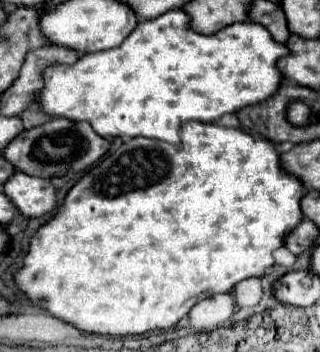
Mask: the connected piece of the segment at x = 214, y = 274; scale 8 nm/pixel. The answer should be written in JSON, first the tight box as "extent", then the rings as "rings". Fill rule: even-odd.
{"extent":[16,122,304,336],"rings":[[[190,122],[182,128],[182,140],[176,146],[170,146],[160,140],[128,140],[108,158],[104,158],[96,168],[92,168],[80,182],[72,186],[64,204],[58,208],[56,216],[42,226],[32,242],[30,252],[24,258],[24,268],[16,274],[16,284],[26,292],[26,296],[36,300],[46,300],[44,308],[56,318],[76,326],[82,332],[110,334],[110,336],[126,336],[126,334],[144,334],[148,330],[164,330],[172,328],[178,320],[188,316],[192,306],[204,298],[210,298],[220,292],[232,292],[234,286],[246,278],[262,278],[266,268],[274,264],[272,252],[284,246],[286,234],[290,234],[302,222],[300,198],[304,196],[304,184],[282,170],[280,154],[270,140],[254,140],[248,132],[238,128],[226,128],[220,124],[198,124]]]}

